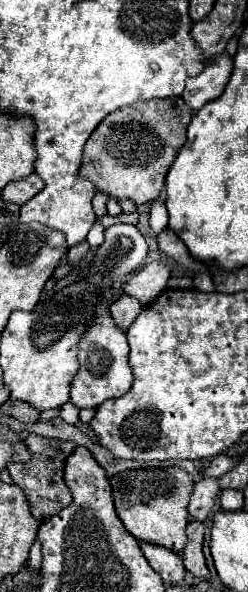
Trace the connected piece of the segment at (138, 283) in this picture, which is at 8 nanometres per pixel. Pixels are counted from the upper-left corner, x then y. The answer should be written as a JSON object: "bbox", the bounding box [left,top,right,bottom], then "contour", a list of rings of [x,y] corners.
{"bbox":[125,262,171,304],"contour":[[[151,262],[145,264],[127,284],[125,294],[137,298],[141,304],[151,304],[165,288],[171,278],[169,268],[163,262]]]}

